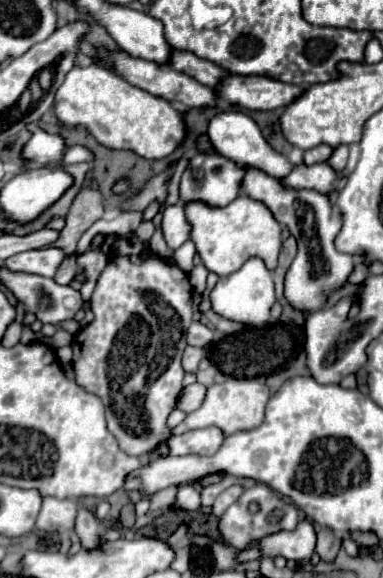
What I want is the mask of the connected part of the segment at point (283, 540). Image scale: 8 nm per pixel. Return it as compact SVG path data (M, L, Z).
M301 521L293 533L275 533L239 553L239 561L253 561L261 555L283 555L287 561L307 561L315 549L315 531L309 521Z

